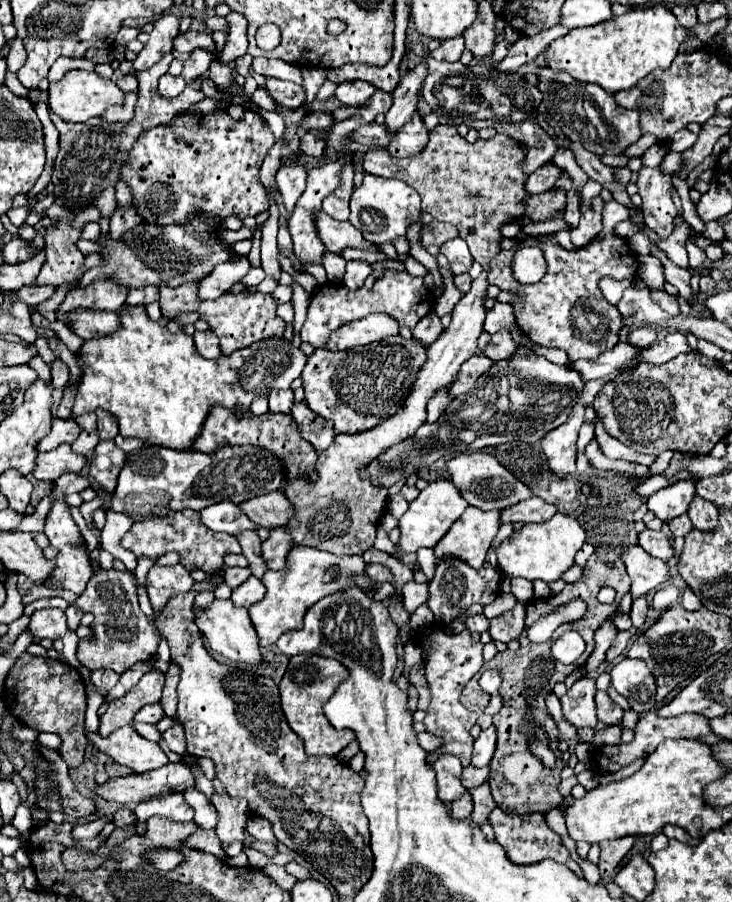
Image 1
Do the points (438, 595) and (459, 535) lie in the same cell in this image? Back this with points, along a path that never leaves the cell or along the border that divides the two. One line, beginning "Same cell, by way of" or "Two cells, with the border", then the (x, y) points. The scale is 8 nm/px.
Two cells, with the border (436, 564), (445, 558), (458, 558), (466, 562), (471, 568), (479, 569), (486, 563)

